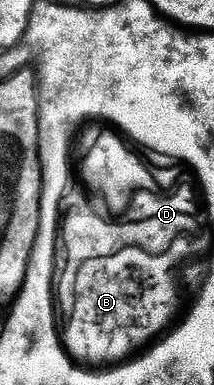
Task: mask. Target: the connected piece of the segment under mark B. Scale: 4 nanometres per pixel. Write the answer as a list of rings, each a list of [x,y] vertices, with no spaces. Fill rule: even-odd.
[[[81,243],[81,258],[61,258],[61,271],[57,276],[57,312],[61,317],[61,343],[68,356],[79,366],[115,366],[146,349],[156,338],[172,327],[171,319],[179,308],[179,276],[171,268],[163,268],[163,276],[151,276],[155,264],[141,252],[115,252],[101,256],[93,246]],[[151,280],[155,292],[163,300],[151,304]]]

